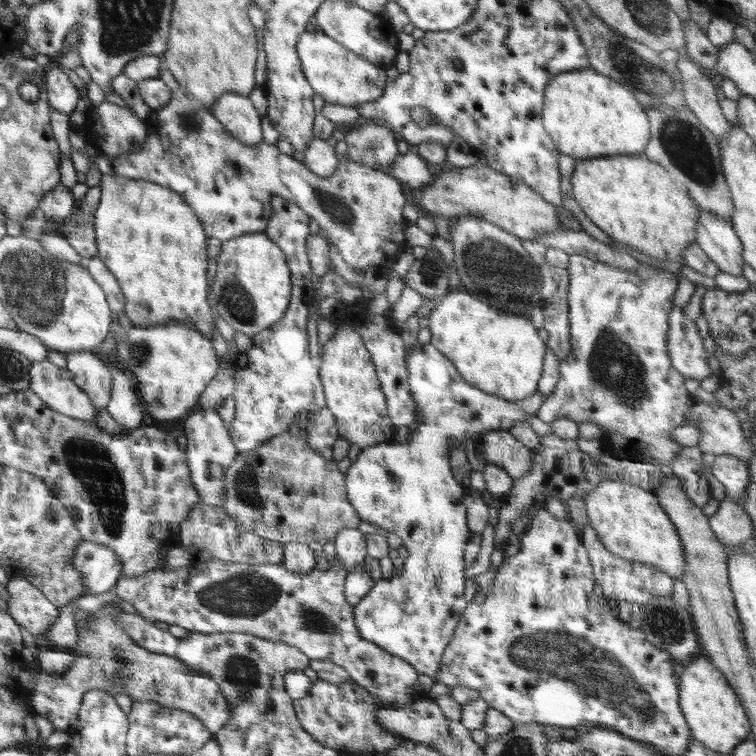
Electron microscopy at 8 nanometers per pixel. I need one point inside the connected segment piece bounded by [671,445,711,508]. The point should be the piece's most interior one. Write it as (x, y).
(687, 465)

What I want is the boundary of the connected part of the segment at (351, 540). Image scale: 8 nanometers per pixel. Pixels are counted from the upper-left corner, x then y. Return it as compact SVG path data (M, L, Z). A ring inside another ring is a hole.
M347 528L338 532L335 538L337 557L345 570L357 571L367 563L367 544L365 534L358 528Z

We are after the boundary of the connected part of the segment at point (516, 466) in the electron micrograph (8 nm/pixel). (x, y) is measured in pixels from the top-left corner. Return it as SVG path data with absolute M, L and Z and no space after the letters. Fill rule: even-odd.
M492 430L481 436L486 442L488 463L501 466L513 479L520 479L530 471L534 450L513 438L508 431Z

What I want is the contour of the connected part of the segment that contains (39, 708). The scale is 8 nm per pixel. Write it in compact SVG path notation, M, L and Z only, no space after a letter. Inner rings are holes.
M114 602L106 603L100 606L99 611L92 613L92 622L88 624L88 628L84 628L80 624L76 626L78 627L78 642L72 648L66 648L66 650L70 650L76 655L76 660L72 662L72 666L62 676L50 676L43 671L38 674L38 680L36 680L31 698L33 712L50 720L55 730L70 731L78 722L78 711L80 710L83 694L93 688L101 688L112 696L124 691L130 696L132 703L134 701L156 701L162 707L176 708L192 713L204 723L204 726L211 733L224 728L232 713L230 713L230 703L222 695L218 683L210 678L208 673L202 673L198 669L189 669L180 659L165 654L152 653L145 648L136 646L124 634L124 630L118 626L116 613L120 613L120 611L122 611L122 608L118 604Z

